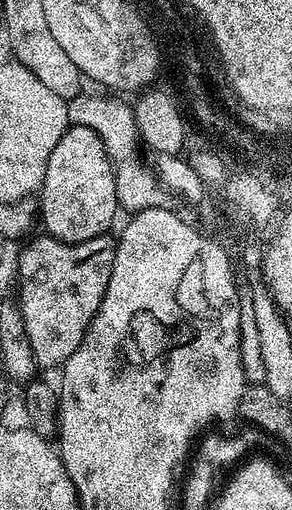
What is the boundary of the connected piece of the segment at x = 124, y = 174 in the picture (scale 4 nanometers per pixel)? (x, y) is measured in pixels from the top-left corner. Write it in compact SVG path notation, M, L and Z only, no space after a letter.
M81 92L80 94L76 95L73 99L67 101L68 106L67 106L67 118L69 120L69 123L73 126L78 126L78 127L86 127L90 128L94 132L98 132L98 136L100 139L102 139L104 147L106 148L107 156L108 158L111 159L112 164L115 168L115 194L116 194L116 200L117 200L117 205L124 211L124 209L128 210L127 213L130 214L137 214L140 213L143 210L148 210L148 209L161 209L162 207L165 207L169 202L167 202L169 193L167 192L166 188L161 184L160 180L157 178L156 174L148 167L146 168L145 164L142 162L142 158L138 152L138 146L140 147L140 137L138 133L138 128L137 128L137 122L135 120L134 112L133 112L133 107L128 103L127 105L118 101L118 100L112 100L110 98L104 98L102 96L94 96L92 94L87 94L87 92Z

